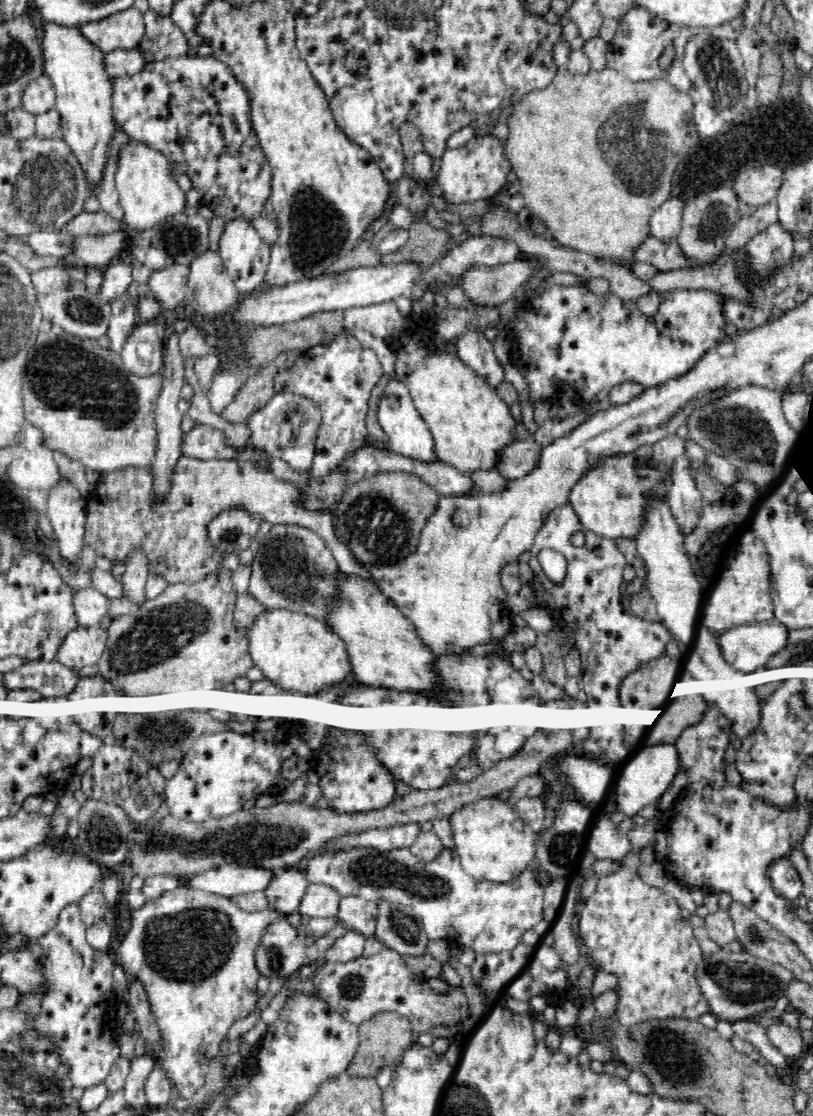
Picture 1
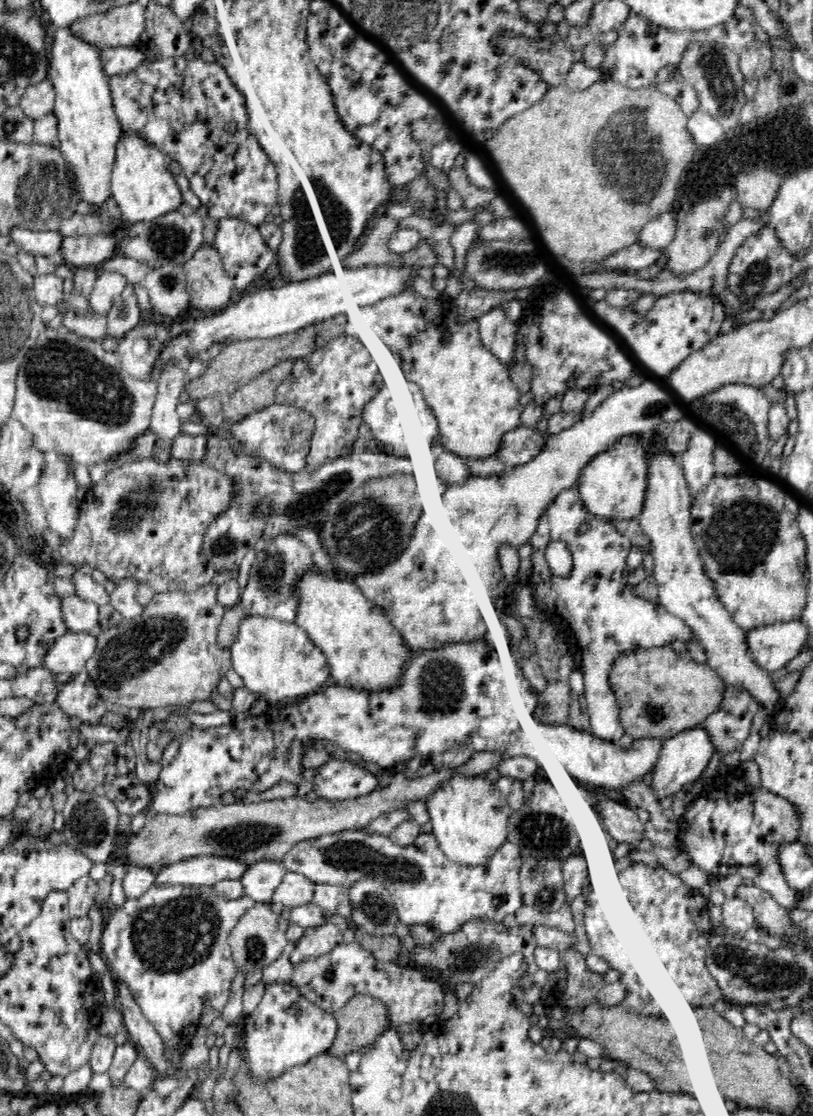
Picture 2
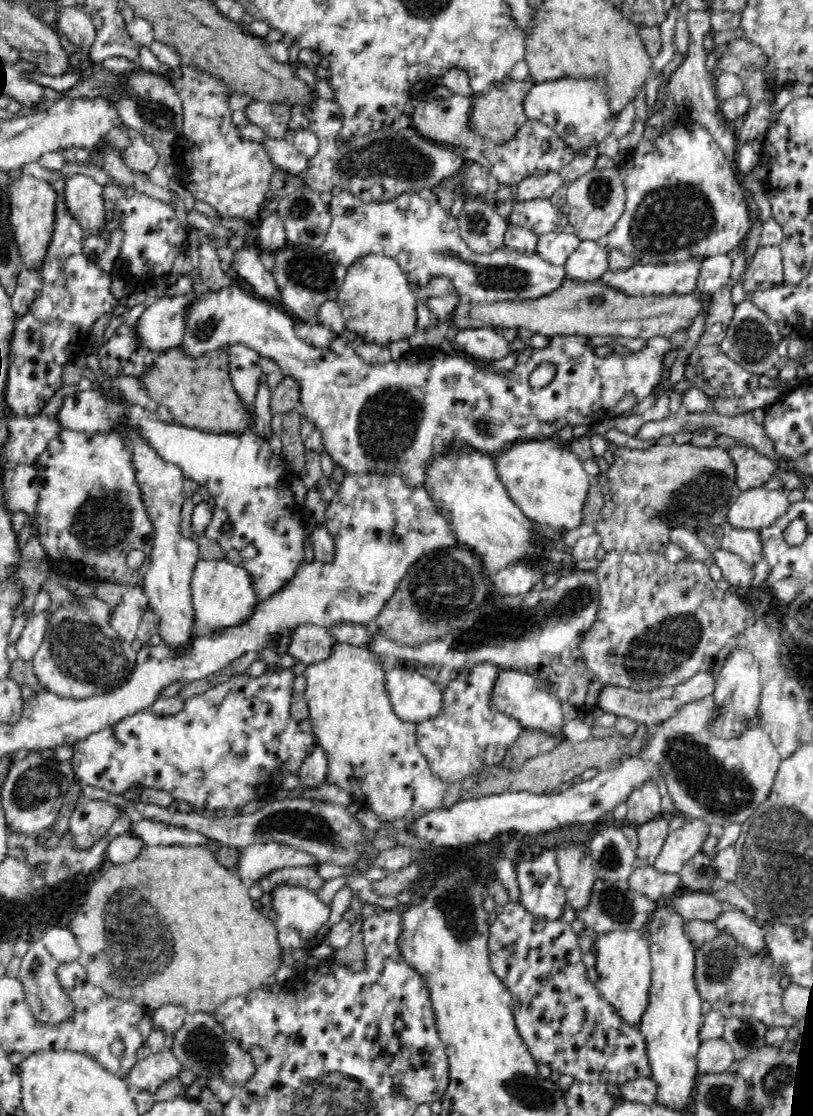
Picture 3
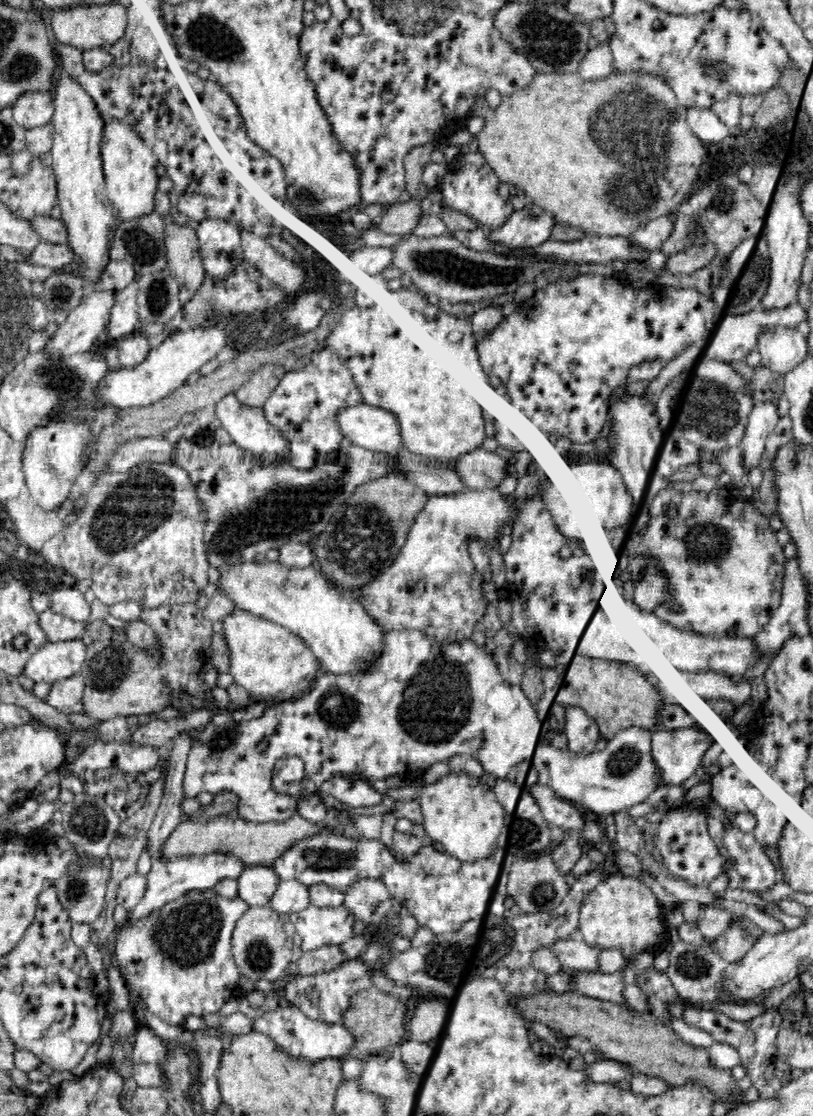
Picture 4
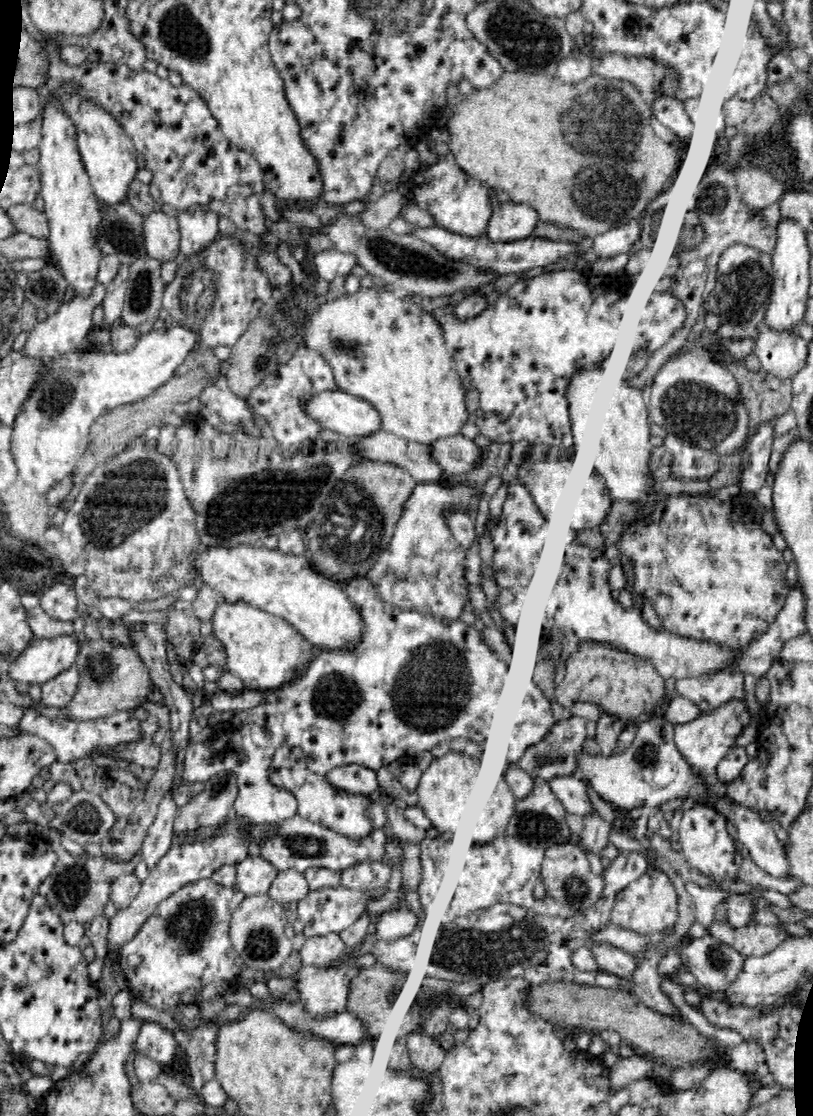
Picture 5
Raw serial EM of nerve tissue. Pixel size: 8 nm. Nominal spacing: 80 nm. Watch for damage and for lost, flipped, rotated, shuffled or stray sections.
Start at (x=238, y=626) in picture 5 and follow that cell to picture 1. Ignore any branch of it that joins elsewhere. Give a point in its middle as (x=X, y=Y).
(x=298, y=653)

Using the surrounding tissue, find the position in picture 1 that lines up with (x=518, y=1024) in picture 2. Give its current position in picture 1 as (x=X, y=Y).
(x=524, y=1025)

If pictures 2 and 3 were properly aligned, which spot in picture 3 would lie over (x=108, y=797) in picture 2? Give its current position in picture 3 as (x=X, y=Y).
(x=727, y=362)

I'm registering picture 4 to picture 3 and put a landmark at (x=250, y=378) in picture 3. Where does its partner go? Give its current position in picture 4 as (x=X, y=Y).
(x=571, y=721)

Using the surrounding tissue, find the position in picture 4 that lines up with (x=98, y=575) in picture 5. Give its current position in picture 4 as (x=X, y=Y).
(x=102, y=582)

